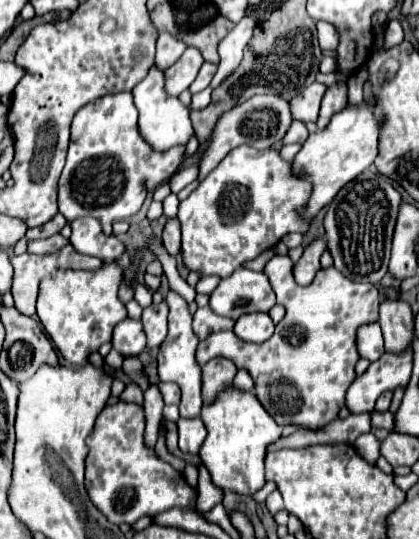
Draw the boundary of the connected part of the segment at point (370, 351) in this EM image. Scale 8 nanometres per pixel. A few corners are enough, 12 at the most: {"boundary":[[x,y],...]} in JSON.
{"boundary":[[380,325],[360,327],[356,343],[370,363],[384,353]]}

